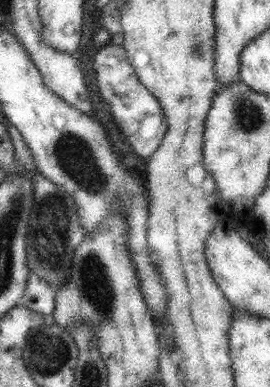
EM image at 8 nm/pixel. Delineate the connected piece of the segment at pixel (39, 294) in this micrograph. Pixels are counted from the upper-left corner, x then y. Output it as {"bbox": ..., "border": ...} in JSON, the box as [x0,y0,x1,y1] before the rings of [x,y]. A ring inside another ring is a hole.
{"bbox":[19,270,55,315],"border":[[[30,270],[19,305],[37,311],[42,315],[50,315],[55,306],[55,289]]]}

